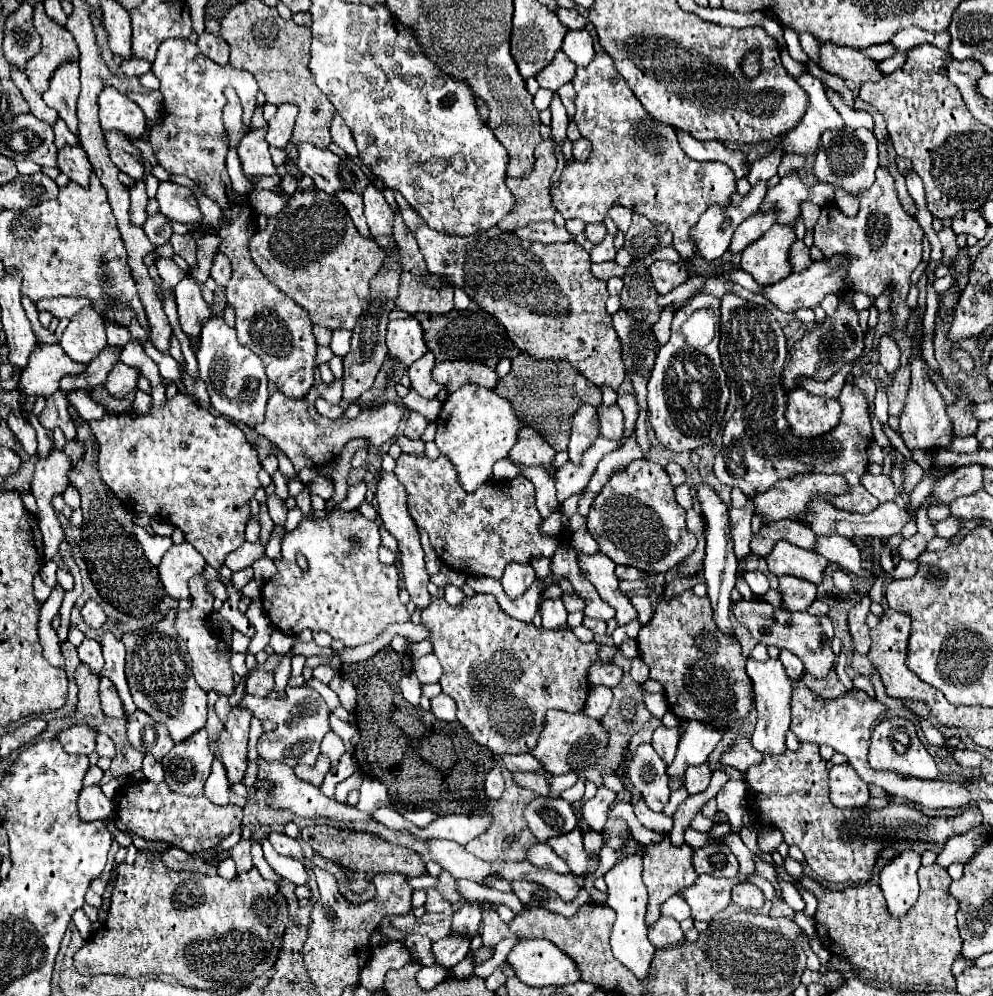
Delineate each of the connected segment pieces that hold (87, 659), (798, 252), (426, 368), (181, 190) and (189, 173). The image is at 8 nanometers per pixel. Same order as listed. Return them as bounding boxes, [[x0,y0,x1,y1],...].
[[77,640,103,676],[789,240,811,272],[407,352,443,398],[157,182,201,224],[149,38,317,398]]

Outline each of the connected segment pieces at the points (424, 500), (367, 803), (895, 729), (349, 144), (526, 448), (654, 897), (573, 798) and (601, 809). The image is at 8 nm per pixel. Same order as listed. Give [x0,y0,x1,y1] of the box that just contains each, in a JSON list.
[[393,454,559,578],[357,776,391,812],[869,718,975,784],[331,114,357,158],[507,426,555,466],[643,838,697,926],[561,778,585,804],[583,788,615,832]]

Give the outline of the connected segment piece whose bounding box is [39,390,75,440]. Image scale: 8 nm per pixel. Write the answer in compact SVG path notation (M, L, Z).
M55 392L47 398L47 404L43 408L43 412L39 414L39 422L45 430L53 430L53 428L61 428L67 440L75 438L75 426L71 422L71 416L67 412L69 402L67 402L67 394L65 392Z

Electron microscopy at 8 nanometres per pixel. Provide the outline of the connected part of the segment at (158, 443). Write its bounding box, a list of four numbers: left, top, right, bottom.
[89,392,261,568]

